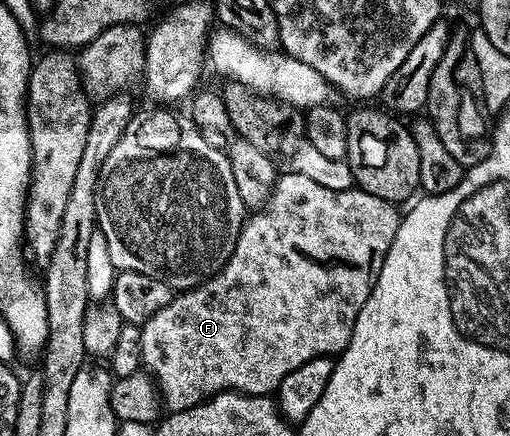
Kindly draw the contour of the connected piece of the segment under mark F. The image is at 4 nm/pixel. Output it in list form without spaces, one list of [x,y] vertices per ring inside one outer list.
[[[294,172],[286,173],[281,176],[279,174],[274,179],[273,189],[270,191],[270,198],[267,199],[266,205],[262,209],[256,209],[250,215],[252,218],[244,224],[243,231],[240,232],[239,239],[235,242],[235,247],[233,247],[233,242],[229,253],[226,255],[223,269],[218,274],[211,275],[207,281],[199,283],[198,286],[176,293],[164,307],[156,311],[141,326],[139,339],[141,340],[141,356],[143,357],[142,365],[153,375],[162,401],[168,411],[188,410],[196,406],[198,402],[209,399],[214,394],[224,392],[250,394],[252,396],[270,395],[272,390],[278,387],[280,379],[285,377],[286,374],[301,368],[301,364],[305,364],[314,358],[338,356],[349,342],[351,325],[355,322],[355,314],[359,310],[359,305],[367,299],[367,293],[371,290],[373,267],[377,262],[375,250],[385,252],[389,248],[389,244],[399,227],[400,207],[394,202],[381,200],[381,196],[373,196],[358,188],[349,190],[321,188],[321,184],[309,180],[309,176],[301,176]]]

